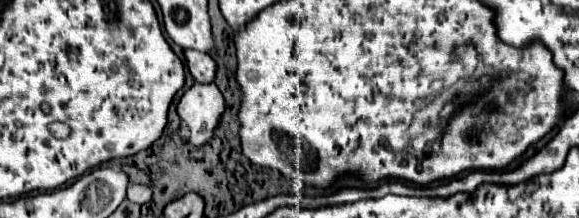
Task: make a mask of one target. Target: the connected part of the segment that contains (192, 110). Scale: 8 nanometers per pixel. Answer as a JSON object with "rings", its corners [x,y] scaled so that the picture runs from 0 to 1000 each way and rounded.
{"rings":[[[337,381],[323,408],[306,482],[306,518],[316,564],[326,573],[326,656],[351,674],[371,628],[371,592],[392,500],[392,463],[371,381]]]}

